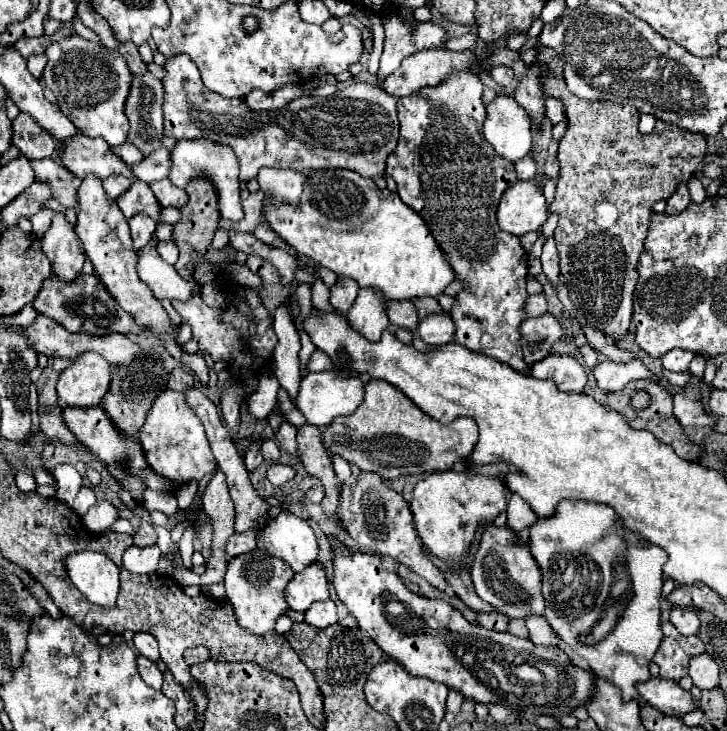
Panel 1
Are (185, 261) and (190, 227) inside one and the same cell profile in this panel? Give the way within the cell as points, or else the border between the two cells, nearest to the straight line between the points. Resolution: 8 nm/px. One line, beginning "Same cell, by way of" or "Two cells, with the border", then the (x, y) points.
Same cell, by way of (180, 243)

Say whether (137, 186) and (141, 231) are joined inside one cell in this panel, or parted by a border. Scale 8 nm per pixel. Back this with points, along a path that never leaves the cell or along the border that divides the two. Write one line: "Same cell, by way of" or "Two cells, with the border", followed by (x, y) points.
Two cells, with the border (128, 219), (130, 219), (132, 216), (135, 216), (136, 214), (144, 213), (145, 215), (150, 216), (150, 218), (153, 218), (157, 223)

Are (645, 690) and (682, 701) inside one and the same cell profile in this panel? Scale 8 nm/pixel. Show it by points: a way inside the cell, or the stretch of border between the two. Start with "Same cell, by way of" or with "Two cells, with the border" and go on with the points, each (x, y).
Same cell, by way of (650, 694)

